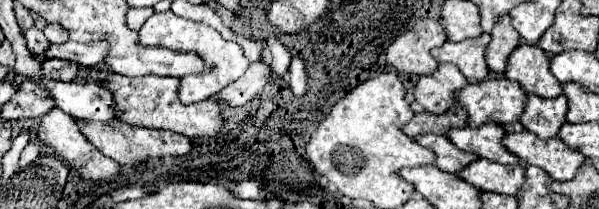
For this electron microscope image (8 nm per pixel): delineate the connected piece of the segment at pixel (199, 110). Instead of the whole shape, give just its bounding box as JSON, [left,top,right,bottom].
[100,74,224,138]

